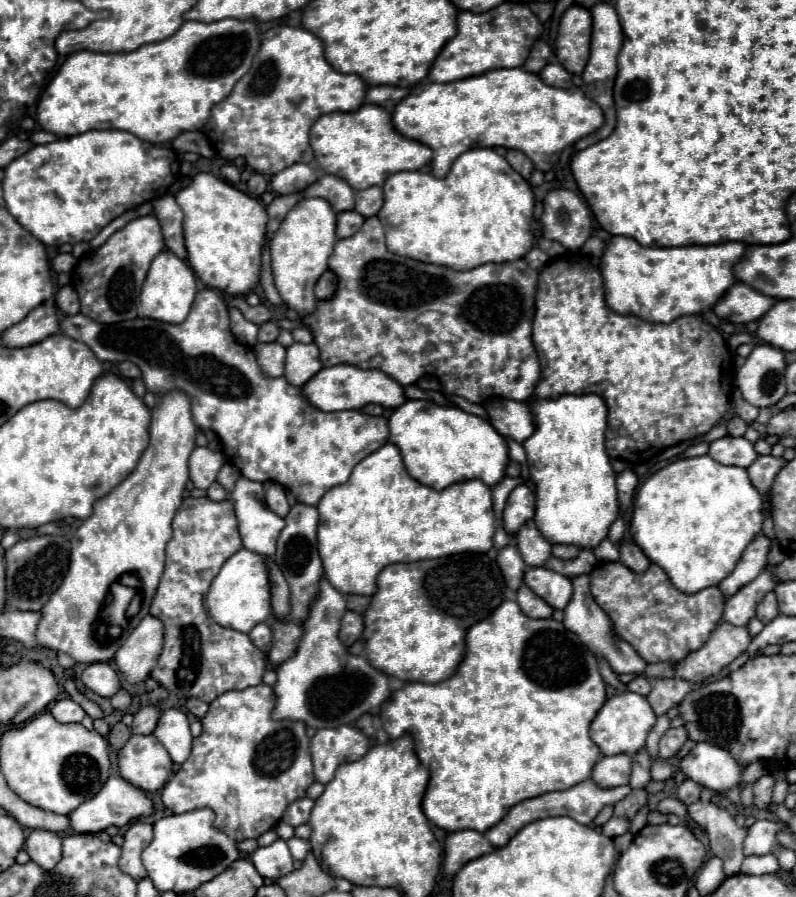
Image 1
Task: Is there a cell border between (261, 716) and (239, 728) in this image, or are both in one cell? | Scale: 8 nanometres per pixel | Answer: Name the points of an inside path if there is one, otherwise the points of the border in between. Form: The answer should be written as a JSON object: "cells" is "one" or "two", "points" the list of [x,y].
{"cells":"one","points":[[248,723]]}

